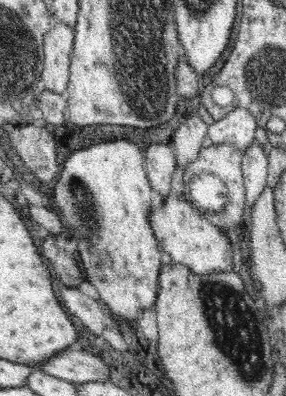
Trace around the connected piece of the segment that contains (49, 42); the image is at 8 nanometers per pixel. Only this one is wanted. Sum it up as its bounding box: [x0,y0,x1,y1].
[42,22,75,94]

